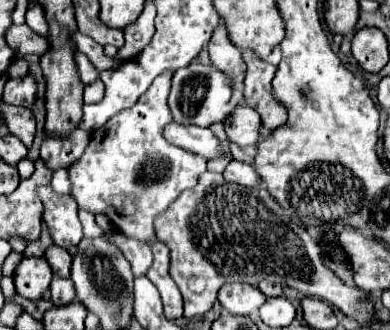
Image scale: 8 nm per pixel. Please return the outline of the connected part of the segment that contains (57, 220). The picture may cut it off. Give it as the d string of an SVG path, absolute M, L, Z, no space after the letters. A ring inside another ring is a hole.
M38 186L36 190L40 202L44 204L44 222L56 246L70 248L78 246L82 240L82 224L78 220L78 206L68 194L56 194L52 186Z

